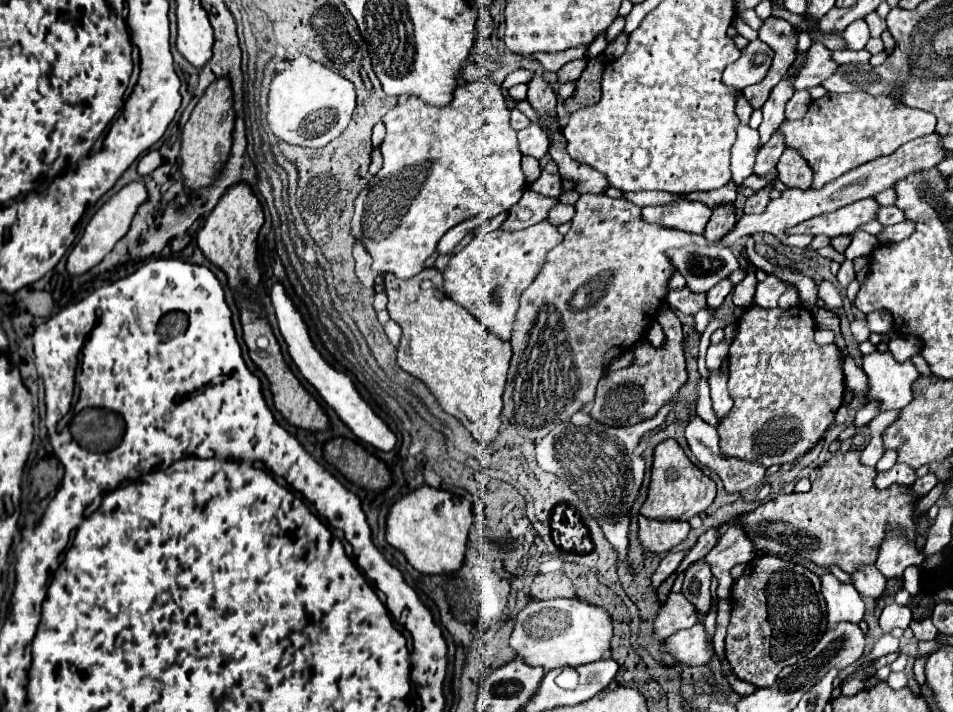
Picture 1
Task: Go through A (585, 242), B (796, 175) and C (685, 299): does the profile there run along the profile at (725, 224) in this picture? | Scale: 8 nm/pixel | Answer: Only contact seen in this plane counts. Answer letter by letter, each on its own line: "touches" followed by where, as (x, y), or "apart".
A: touches (706, 238)
B: apart
C: apart

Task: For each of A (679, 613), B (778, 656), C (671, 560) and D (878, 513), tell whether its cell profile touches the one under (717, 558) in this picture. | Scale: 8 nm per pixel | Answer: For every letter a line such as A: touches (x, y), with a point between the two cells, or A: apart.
A: apart
B: touches (731, 589)
C: apart
D: touches (747, 535)

